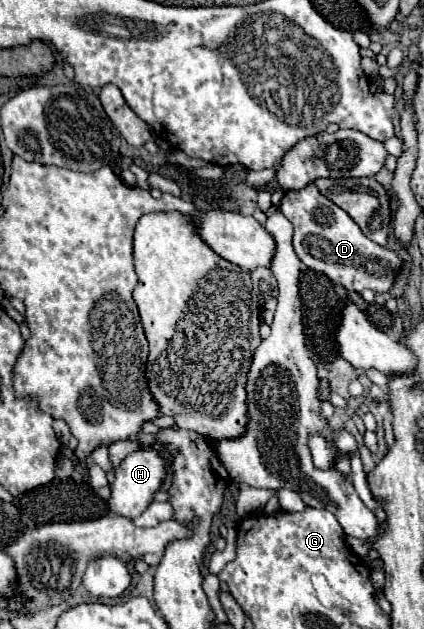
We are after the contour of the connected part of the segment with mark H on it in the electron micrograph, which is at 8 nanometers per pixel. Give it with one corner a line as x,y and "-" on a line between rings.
153,446
137,448
129,456
125,456
115,470
115,484
111,486
111,498
109,498
111,512
131,520
137,518
153,502
153,496
159,492
165,480
165,468
167,468
167,460

